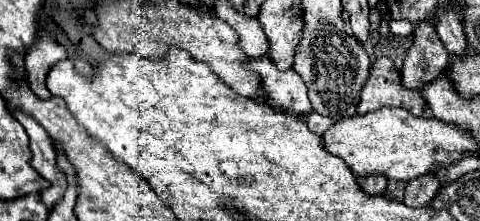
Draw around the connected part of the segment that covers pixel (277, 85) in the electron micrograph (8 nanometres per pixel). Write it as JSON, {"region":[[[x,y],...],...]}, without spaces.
{"region":[[[269,57],[249,59],[249,63],[249,67],[261,75],[269,103],[275,109],[313,113],[311,101],[307,97],[307,85],[295,69],[281,71],[275,67],[275,63],[271,63]]]}

